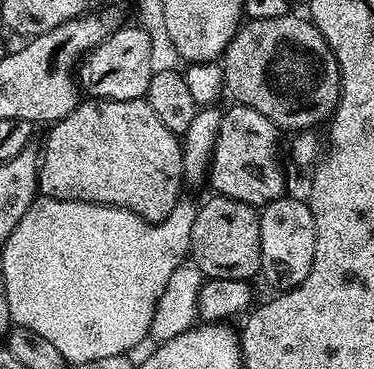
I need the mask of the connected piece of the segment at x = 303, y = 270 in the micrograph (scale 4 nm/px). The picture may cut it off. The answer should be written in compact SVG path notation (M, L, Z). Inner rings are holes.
M286 194L260 209L261 217L261 272L277 290L299 287L313 269L315 254L315 222L304 199L292 200Z

